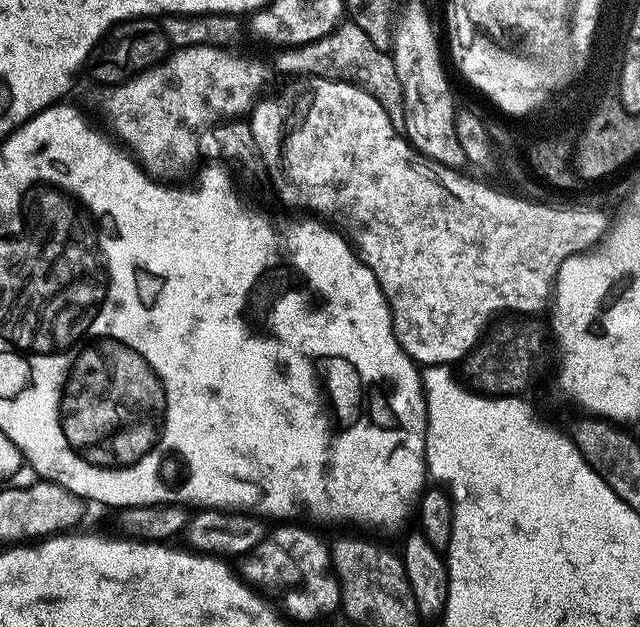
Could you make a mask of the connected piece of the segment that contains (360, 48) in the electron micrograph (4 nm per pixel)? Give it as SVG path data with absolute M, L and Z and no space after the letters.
M341 22L333 32L322 38L311 40L309 44L284 46L277 52L280 53L276 56L276 68L285 72L285 77L317 76L327 80L344 80L347 84L364 88L386 109L392 125L403 129L403 90L395 62L388 52L378 50L378 46L374 46L374 42L370 42L356 24Z

